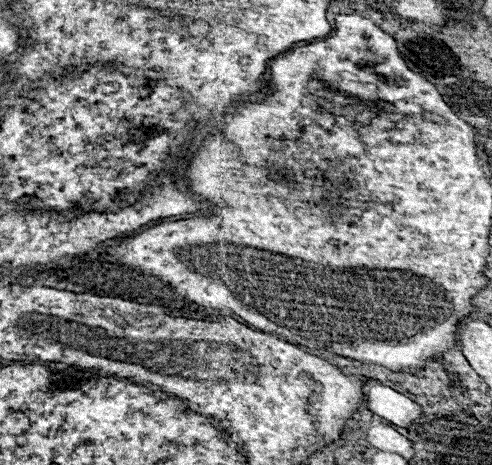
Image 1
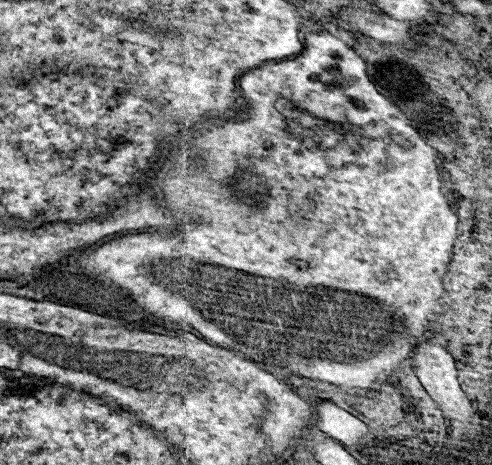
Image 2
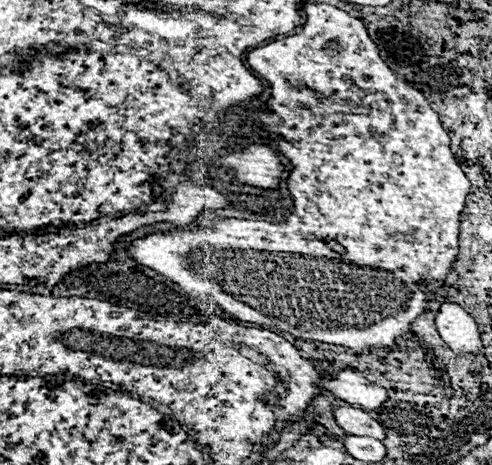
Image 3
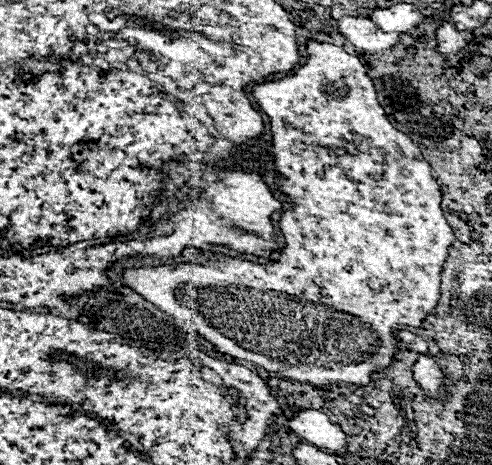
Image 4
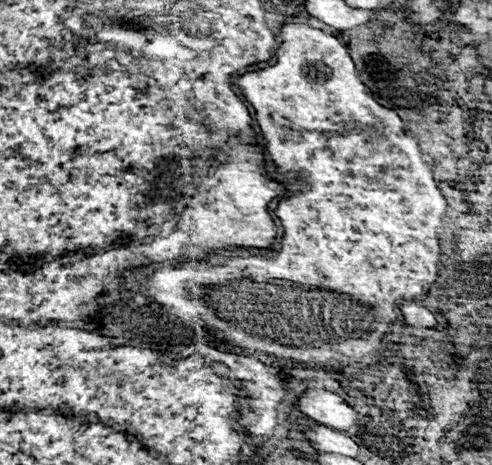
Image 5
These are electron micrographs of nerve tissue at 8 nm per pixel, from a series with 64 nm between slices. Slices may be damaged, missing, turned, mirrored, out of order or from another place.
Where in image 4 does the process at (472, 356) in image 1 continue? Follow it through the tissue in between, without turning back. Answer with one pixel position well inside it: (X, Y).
(427, 373)

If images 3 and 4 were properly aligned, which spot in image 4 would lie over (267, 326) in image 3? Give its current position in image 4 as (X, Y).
(243, 362)

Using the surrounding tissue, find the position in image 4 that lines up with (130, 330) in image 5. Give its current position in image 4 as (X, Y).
(123, 326)

